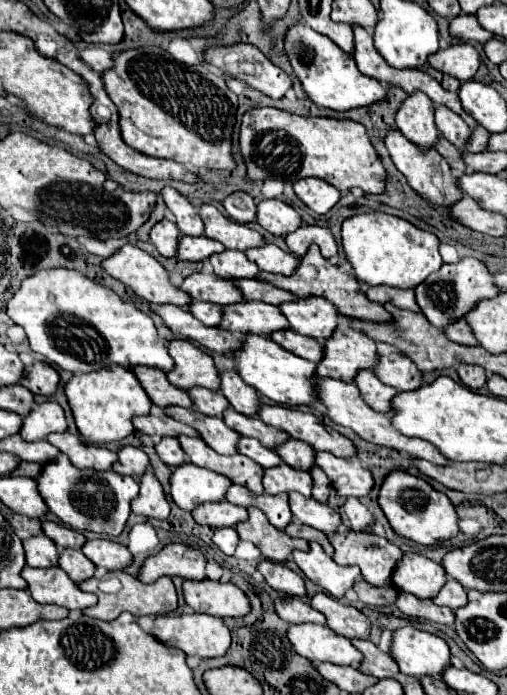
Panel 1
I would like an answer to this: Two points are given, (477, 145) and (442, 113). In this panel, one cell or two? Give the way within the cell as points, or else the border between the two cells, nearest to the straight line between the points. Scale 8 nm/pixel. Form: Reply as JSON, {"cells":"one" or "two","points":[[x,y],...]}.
{"cells":"two","points":[[456,110],[456,112],[460,114],[463,120],[467,123],[467,126],[469,126],[471,131],[470,138],[464,145],[466,151]]}

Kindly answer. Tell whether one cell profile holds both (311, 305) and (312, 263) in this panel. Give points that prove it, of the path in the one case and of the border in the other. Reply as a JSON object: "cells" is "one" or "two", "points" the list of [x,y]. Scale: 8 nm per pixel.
{"cells":"two","points":[[295,296],[322,296],[323,298],[326,298],[329,302],[332,302],[336,306],[336,309],[340,312],[341,318]]}

